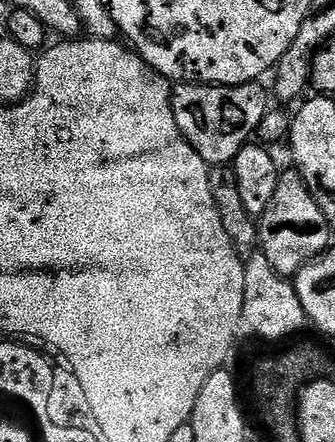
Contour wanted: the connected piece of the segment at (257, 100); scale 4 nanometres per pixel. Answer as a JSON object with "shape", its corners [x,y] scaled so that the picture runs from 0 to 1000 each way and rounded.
{"shape":[[[758,183],[654,190],[522,190],[510,242],[558,319],[627,378],[690,371],[716,335],[761,303],[806,247],[791,206]]]}

